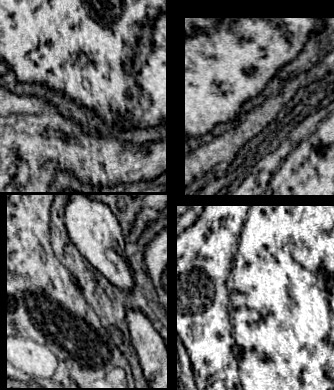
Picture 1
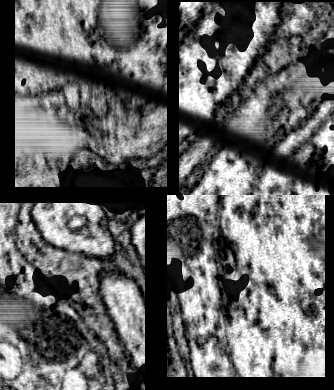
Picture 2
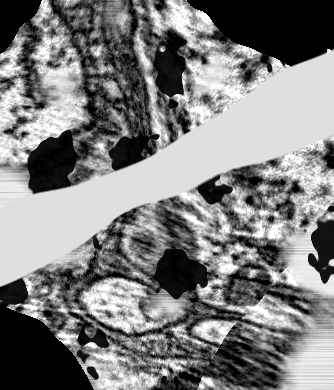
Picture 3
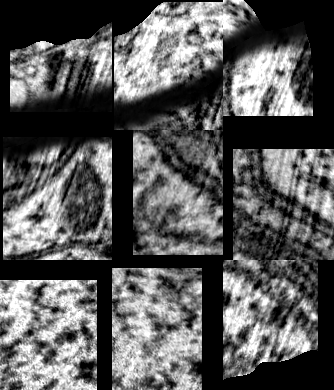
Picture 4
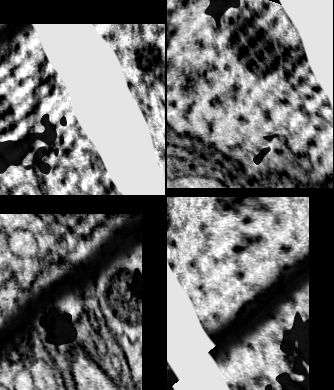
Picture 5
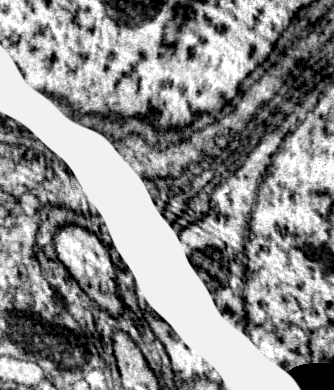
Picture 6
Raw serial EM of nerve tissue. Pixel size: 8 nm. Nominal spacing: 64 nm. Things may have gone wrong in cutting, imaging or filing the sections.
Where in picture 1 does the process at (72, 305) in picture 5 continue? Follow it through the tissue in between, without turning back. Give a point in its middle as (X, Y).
(90, 225)

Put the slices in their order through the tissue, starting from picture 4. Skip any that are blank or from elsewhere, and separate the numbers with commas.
4, 3, 2, 1, 6, 5

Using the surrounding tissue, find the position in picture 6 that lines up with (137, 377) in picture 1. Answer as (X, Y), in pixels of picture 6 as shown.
(114, 381)

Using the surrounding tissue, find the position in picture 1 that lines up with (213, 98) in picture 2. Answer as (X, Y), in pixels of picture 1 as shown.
(232, 94)

